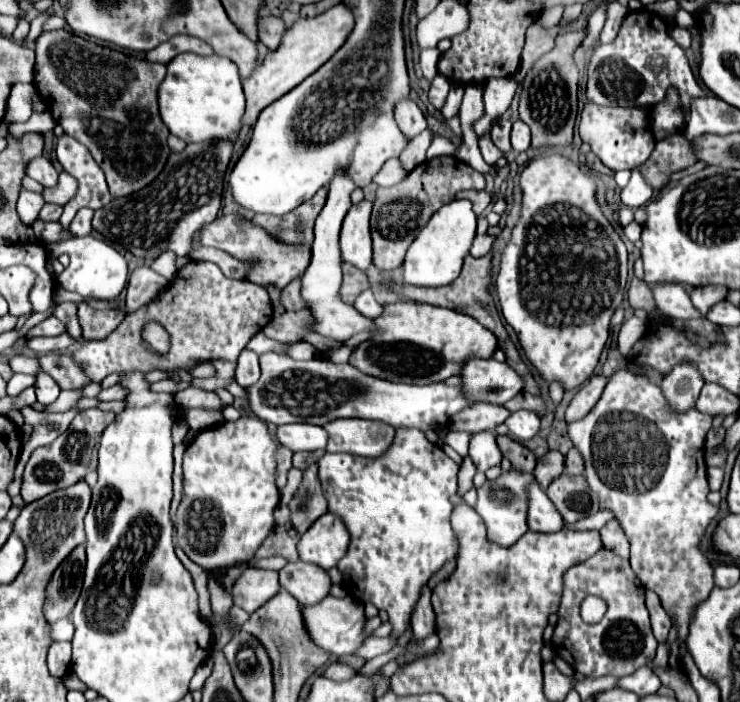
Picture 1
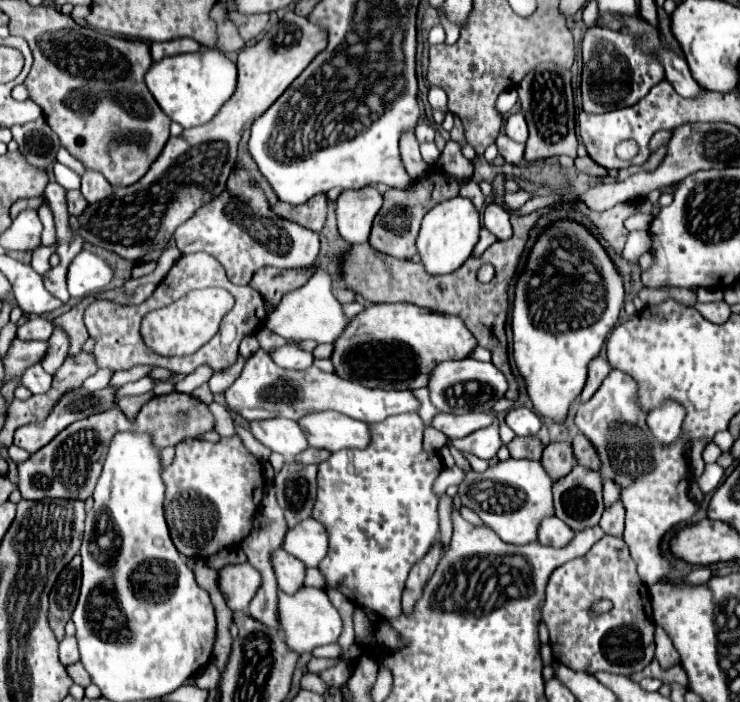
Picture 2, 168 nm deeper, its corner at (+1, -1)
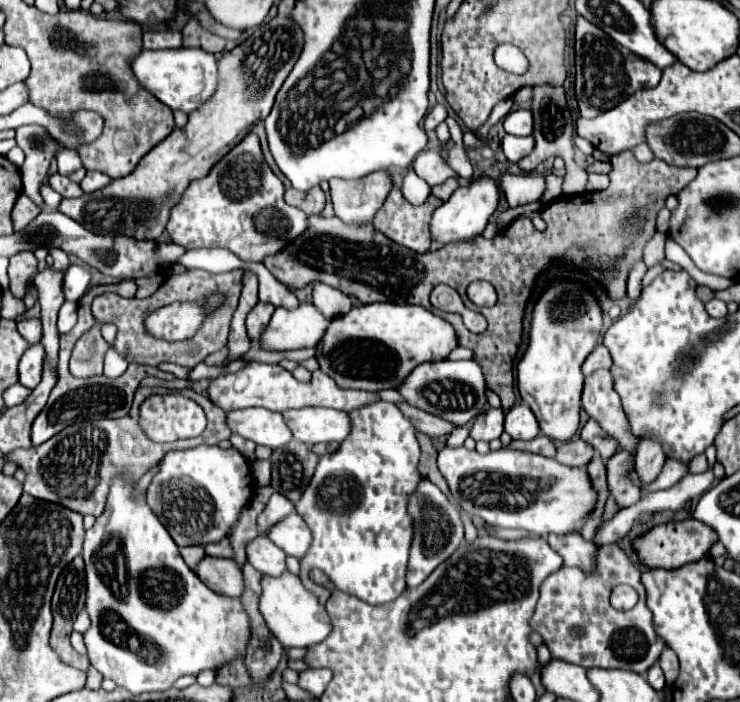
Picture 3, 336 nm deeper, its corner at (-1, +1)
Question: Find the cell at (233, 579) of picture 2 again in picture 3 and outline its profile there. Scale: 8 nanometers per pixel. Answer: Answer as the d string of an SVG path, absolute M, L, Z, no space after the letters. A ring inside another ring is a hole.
M206 556L202 562L198 562L198 568L194 568L194 572L210 590L218 594L240 596L244 590L242 570L234 560Z

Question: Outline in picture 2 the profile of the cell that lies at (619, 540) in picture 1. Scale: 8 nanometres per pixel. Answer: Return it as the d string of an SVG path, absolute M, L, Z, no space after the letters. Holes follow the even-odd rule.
M616 502L612 508L608 508L602 514L602 520L598 526L604 530L604 534L622 538L622 534L624 534L624 506L622 506L622 502Z

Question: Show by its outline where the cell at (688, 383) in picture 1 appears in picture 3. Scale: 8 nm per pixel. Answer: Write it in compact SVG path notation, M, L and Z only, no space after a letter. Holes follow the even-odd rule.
M640 440L638 448L636 448L634 462L636 462L636 474L638 474L640 484L644 488L656 480L656 476L660 474L662 466L666 462L666 456L664 456L662 446L658 442Z

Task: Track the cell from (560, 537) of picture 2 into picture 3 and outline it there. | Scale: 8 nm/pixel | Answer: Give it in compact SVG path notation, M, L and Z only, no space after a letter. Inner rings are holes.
M578 532L564 534L564 536L550 534L548 544L562 556L564 566L576 566L582 568L582 572L594 572L598 546L586 542Z

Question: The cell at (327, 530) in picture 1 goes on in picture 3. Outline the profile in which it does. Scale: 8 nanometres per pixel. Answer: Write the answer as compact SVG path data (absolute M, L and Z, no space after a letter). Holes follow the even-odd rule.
M296 512L282 518L282 522L276 522L266 536L270 536L270 540L286 554L292 554L296 558L302 558L312 542L306 522Z

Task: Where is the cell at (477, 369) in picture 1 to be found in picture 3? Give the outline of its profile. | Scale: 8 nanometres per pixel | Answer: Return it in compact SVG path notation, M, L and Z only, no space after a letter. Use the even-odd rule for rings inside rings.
M442 360L442 362L424 362L422 366L416 366L414 374L406 378L406 386L398 386L398 392L406 404L430 412L434 416L440 416L456 426L464 426L480 412L484 412L486 408L484 388L486 382L482 370L474 360L458 360L458 362Z

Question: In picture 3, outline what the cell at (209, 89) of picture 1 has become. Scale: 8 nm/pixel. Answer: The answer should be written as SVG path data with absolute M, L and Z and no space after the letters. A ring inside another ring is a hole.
M200 48L140 50L140 54L130 60L130 68L146 92L154 94L168 108L182 110L186 114L200 108L218 86L218 60L214 54L208 54Z

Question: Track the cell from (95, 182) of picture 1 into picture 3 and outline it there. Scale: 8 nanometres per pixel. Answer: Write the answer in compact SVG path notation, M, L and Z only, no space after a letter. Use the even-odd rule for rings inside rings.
M88 170L86 178L80 182L80 186L82 186L84 192L94 192L94 190L104 188L108 182L110 182L110 176L106 176L106 174L98 172L98 170Z

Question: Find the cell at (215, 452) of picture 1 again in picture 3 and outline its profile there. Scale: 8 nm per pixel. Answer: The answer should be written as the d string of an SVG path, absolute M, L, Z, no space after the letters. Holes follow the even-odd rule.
M202 444L168 452L148 486L146 498L178 546L206 546L220 542L238 522L242 508L252 496L252 488L250 464L236 448L224 450Z

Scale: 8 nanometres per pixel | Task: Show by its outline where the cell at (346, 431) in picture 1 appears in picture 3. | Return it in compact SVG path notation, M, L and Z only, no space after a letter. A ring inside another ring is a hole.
M306 406L284 410L282 416L292 436L310 446L318 442L342 442L350 434L350 420L340 410Z

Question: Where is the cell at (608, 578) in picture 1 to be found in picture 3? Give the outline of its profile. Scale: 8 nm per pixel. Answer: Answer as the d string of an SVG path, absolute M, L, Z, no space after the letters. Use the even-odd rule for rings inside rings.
M616 544L600 546L598 548L598 566L596 572L584 574L578 568L560 568L558 572L550 574L542 586L540 586L540 598L536 602L534 616L530 618L530 626L534 632L538 632L544 638L544 644L548 646L552 658L578 664L582 668L622 668L632 670L636 674L644 674L652 664L658 662L660 652L664 648L664 640L658 638L652 626L652 612L646 606L646 592L640 582L640 564L634 562L622 548ZM616 584L630 584L638 592L640 600L632 610L620 612L610 606L610 592Z

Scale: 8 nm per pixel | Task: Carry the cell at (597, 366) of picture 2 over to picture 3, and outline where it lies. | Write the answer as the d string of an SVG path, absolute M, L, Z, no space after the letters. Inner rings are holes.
M598 344L590 354L588 358L584 360L582 364L582 374L584 376L590 376L594 370L600 370L600 368L610 368L612 366L612 358L610 358L610 352L606 350L604 344Z

